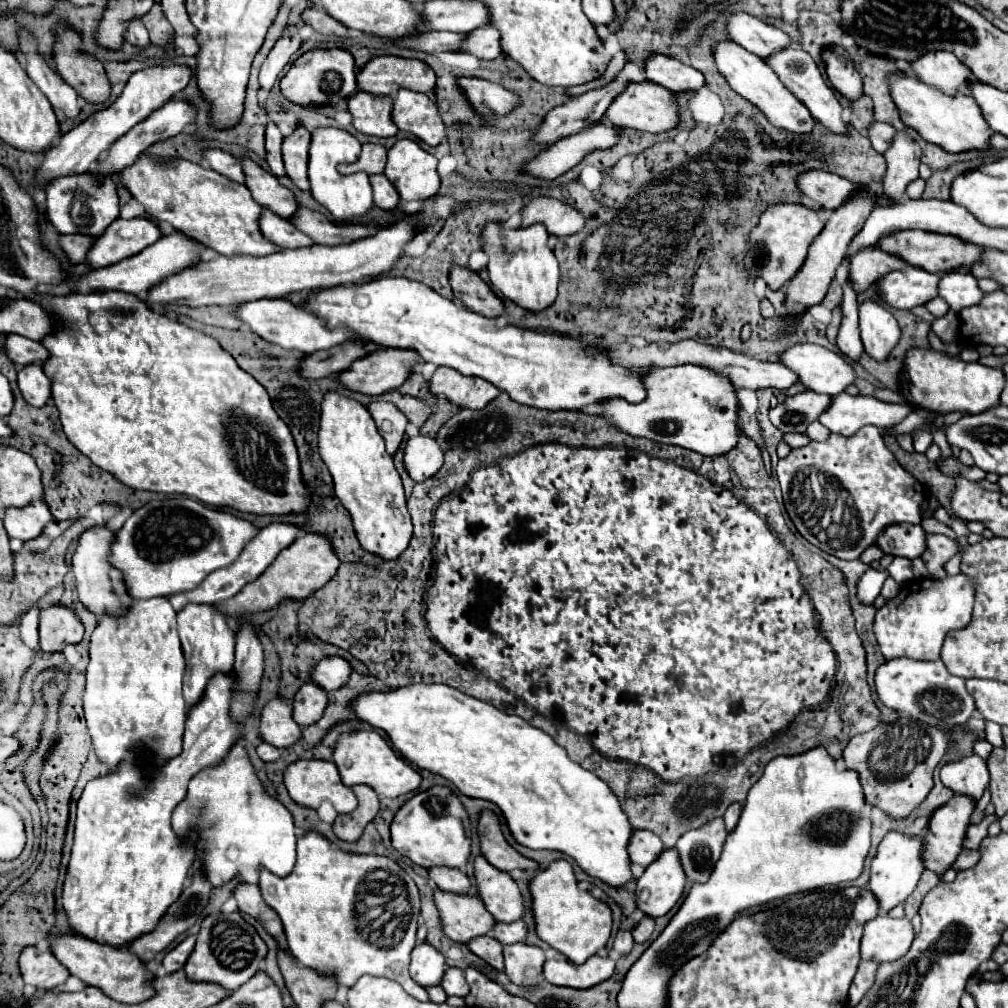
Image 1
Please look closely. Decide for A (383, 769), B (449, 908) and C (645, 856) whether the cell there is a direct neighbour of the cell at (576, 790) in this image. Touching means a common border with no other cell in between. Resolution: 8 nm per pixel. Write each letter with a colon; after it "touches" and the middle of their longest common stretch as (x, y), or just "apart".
A: touches (402, 756)
B: apart
C: touches (627, 847)

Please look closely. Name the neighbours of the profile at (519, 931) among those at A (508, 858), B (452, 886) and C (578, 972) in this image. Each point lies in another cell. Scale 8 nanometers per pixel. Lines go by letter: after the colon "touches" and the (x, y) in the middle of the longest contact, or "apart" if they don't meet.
A: apart
B: apart
C: apart

